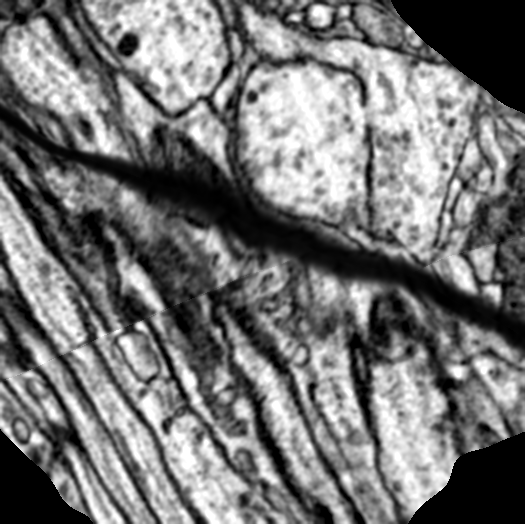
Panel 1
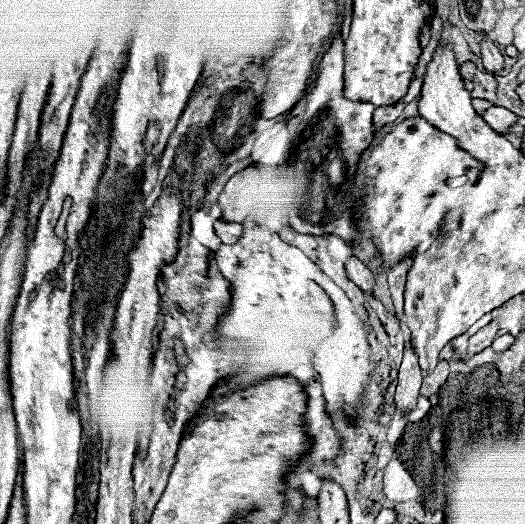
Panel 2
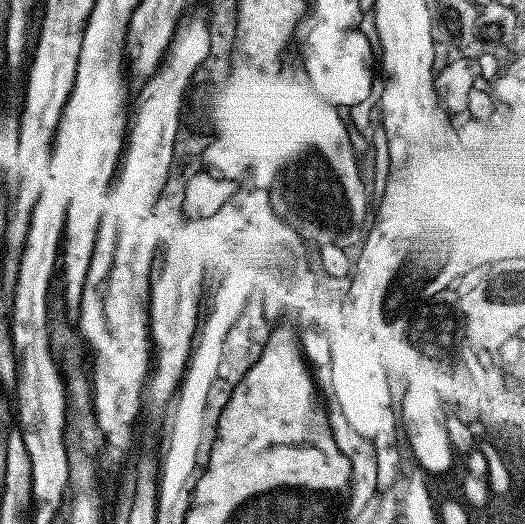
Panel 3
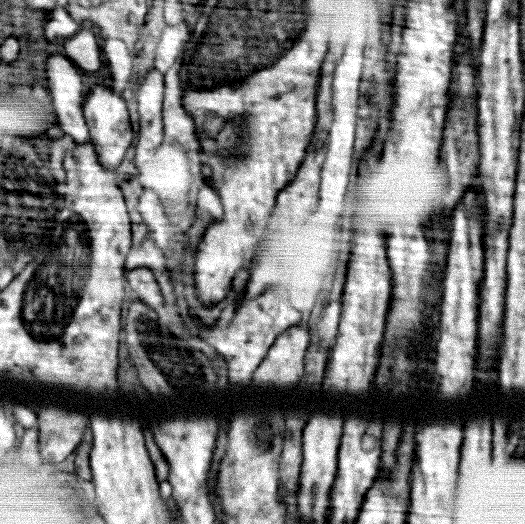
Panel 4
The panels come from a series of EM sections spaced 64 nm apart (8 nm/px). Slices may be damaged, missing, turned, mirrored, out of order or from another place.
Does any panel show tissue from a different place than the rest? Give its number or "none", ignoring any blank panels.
none

